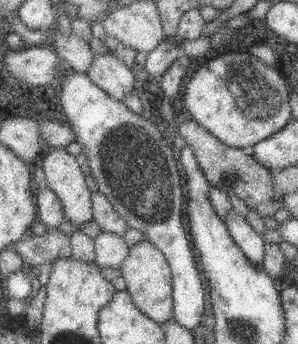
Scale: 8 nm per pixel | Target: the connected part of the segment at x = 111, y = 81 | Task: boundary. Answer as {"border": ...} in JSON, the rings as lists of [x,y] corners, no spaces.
{"border":[[[109,52],[95,55],[94,63],[86,74],[116,100],[123,101],[135,92],[132,68]]]}

